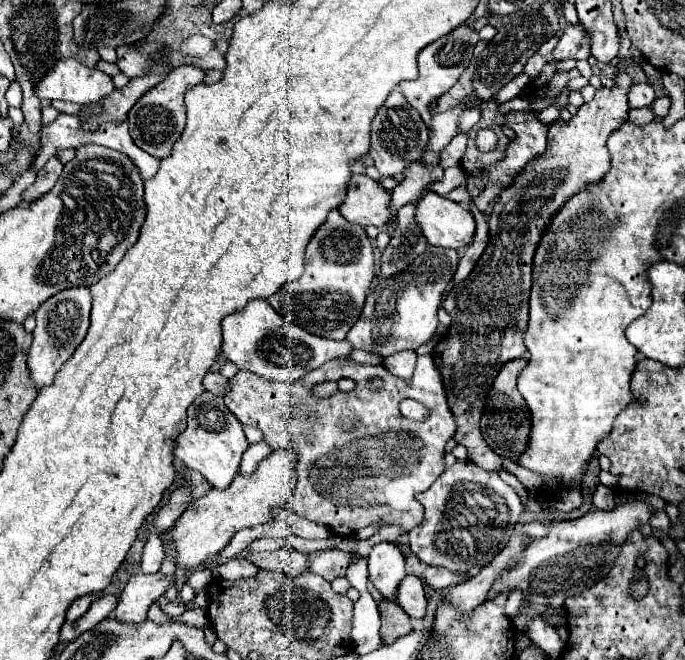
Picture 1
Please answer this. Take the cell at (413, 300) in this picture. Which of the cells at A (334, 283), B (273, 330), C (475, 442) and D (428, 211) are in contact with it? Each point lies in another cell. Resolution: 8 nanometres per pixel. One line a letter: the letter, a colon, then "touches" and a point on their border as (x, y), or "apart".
A: touches (360, 313)
B: touches (349, 343)
C: touches (445, 294)
D: touches (444, 247)

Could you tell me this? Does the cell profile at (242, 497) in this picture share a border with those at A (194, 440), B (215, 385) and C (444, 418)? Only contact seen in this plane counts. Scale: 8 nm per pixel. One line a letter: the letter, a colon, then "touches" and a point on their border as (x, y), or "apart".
A: touches (225, 488)
B: apart
C: touches (296, 470)

